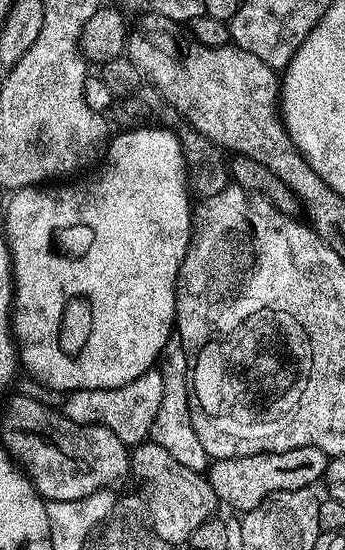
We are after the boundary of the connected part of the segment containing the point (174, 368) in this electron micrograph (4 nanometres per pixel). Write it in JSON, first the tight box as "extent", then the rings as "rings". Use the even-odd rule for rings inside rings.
{"extent":[149,337,208,473],"rings":[[[171,337],[164,345],[160,370],[164,381],[164,395],[160,397],[160,407],[156,409],[156,419],[152,421],[152,429],[149,438],[160,449],[168,449],[172,458],[180,461],[184,469],[192,469],[199,473],[205,472],[208,467],[208,456],[204,445],[200,445],[200,437],[192,429],[192,417],[190,416],[190,362],[186,356],[186,350],[182,340]]]}

